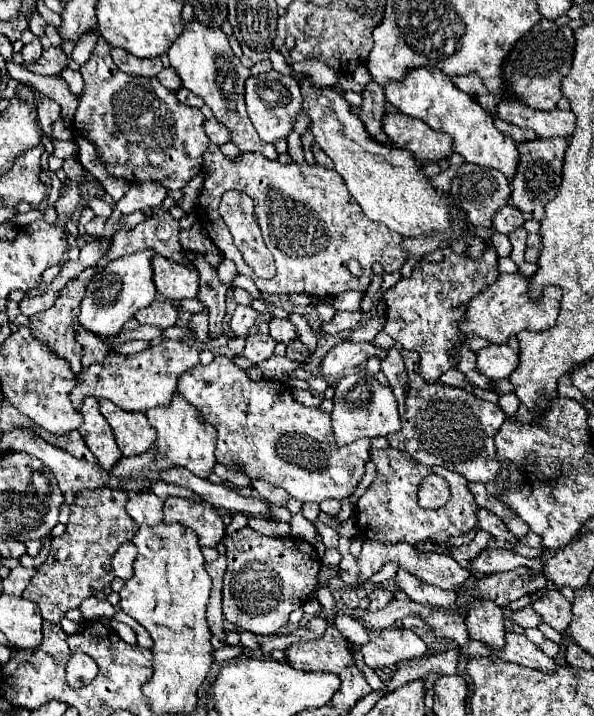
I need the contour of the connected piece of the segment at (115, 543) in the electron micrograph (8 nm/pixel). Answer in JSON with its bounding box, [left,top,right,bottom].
[22,489,138,623]

